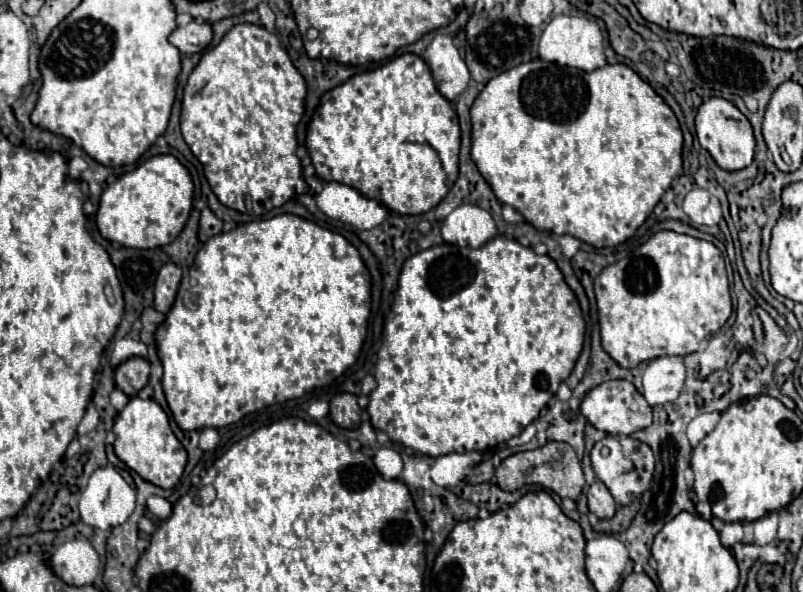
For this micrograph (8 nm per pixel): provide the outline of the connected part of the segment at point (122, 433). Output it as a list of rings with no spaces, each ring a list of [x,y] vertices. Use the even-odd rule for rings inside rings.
[[[133,396],[129,404],[119,412],[113,432],[117,436],[113,444],[115,454],[129,468],[139,472],[141,478],[159,488],[173,488],[179,482],[187,464],[187,452],[183,444],[175,438],[165,410],[155,400],[141,400],[139,396]]]

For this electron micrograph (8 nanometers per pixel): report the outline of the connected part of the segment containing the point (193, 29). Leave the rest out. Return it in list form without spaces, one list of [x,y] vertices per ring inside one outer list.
[[[189,22],[187,26],[179,26],[171,36],[169,42],[173,46],[177,46],[183,54],[195,54],[201,52],[209,46],[213,38],[213,28],[209,22],[197,24],[197,22]]]

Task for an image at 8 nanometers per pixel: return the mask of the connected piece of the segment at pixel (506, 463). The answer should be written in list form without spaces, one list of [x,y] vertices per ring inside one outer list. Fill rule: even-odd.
[[[549,442],[535,450],[511,454],[509,458],[505,458],[499,464],[499,468],[495,470],[495,476],[497,476],[497,484],[503,490],[517,490],[523,484],[541,484],[541,486],[553,490],[555,494],[559,494],[561,498],[571,498],[571,500],[577,500],[577,496],[581,494],[581,490],[585,486],[583,470],[575,456],[575,450],[565,442]]]

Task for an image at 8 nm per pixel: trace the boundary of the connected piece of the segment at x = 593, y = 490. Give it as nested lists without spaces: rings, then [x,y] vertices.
[[[595,480],[589,486],[587,500],[589,500],[589,510],[595,512],[599,518],[611,518],[615,514],[615,508],[617,508],[615,500],[601,480]]]

